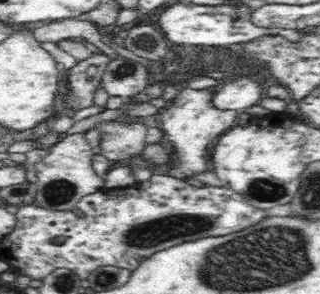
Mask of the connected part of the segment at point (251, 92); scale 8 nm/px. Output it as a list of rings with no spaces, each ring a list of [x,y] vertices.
[[[252,74],[243,75],[216,90],[210,97],[210,104],[219,111],[235,111],[239,115],[247,107],[253,107],[254,104],[259,104],[264,94],[265,88],[263,83],[259,83],[259,81],[253,79]]]

